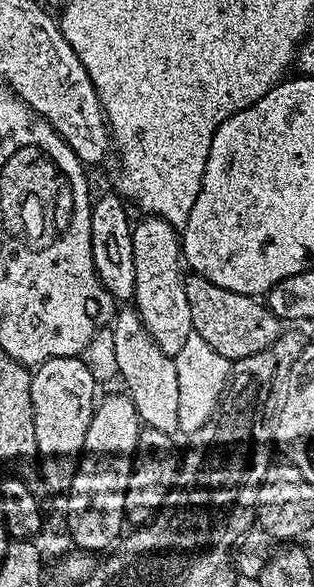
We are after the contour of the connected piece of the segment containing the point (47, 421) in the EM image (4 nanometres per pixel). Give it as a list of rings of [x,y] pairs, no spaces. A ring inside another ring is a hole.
[[[83,357],[51,358],[32,370],[30,404],[34,404],[34,436],[38,440],[38,475],[52,494],[67,495],[86,444],[86,428],[96,411],[96,378]]]

